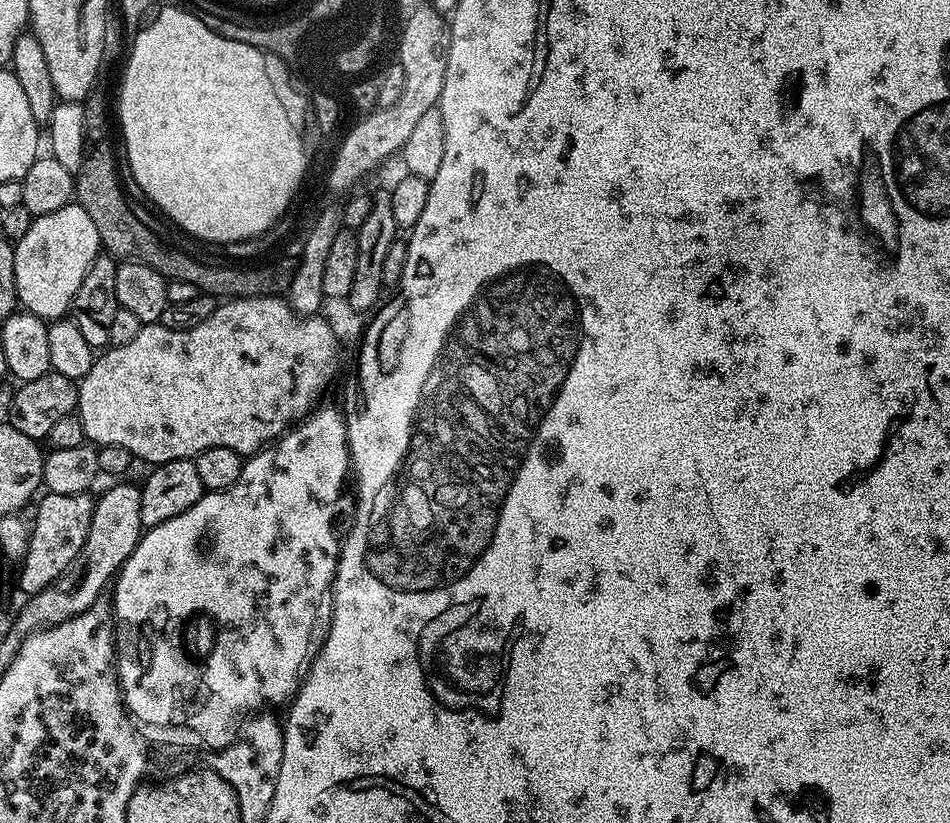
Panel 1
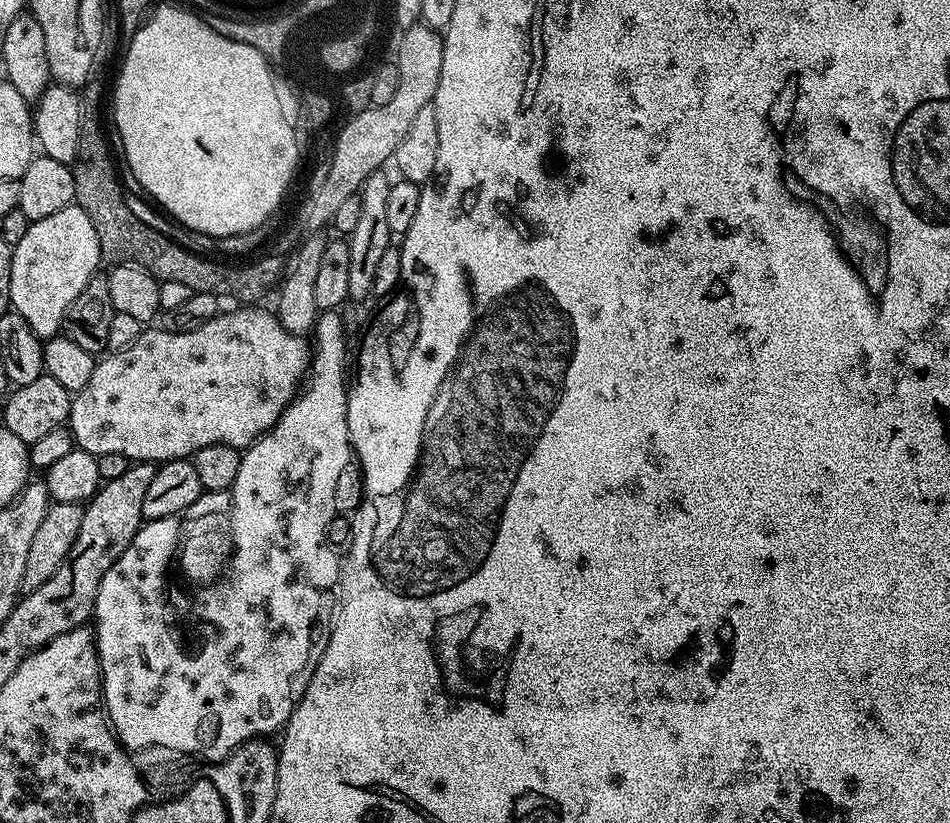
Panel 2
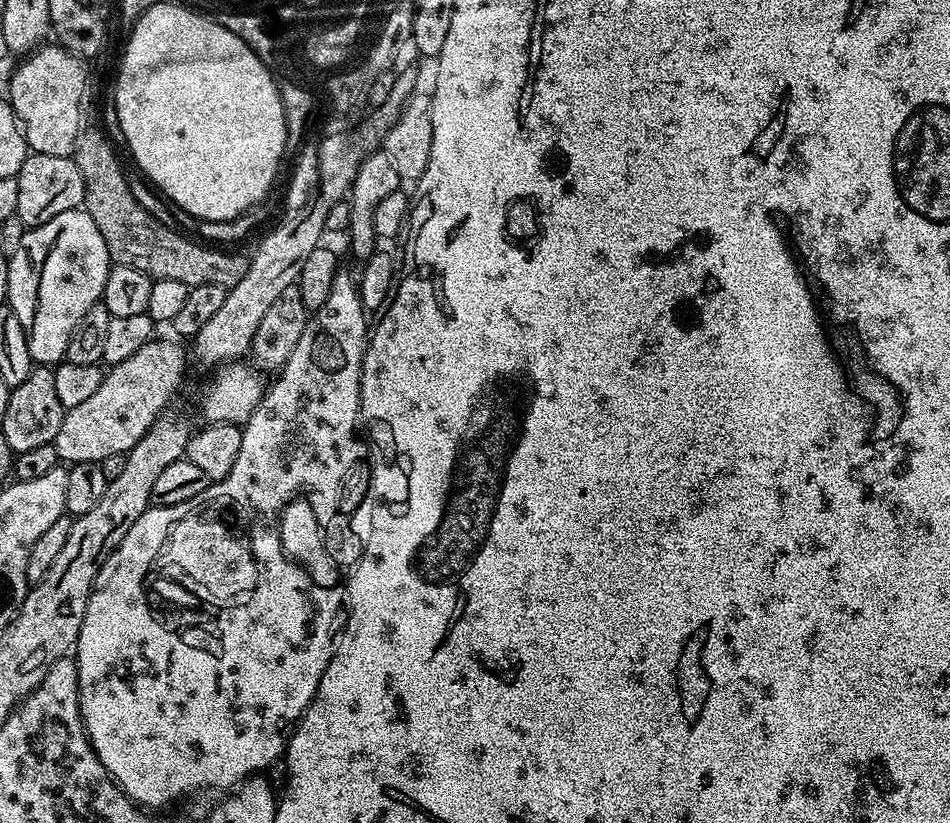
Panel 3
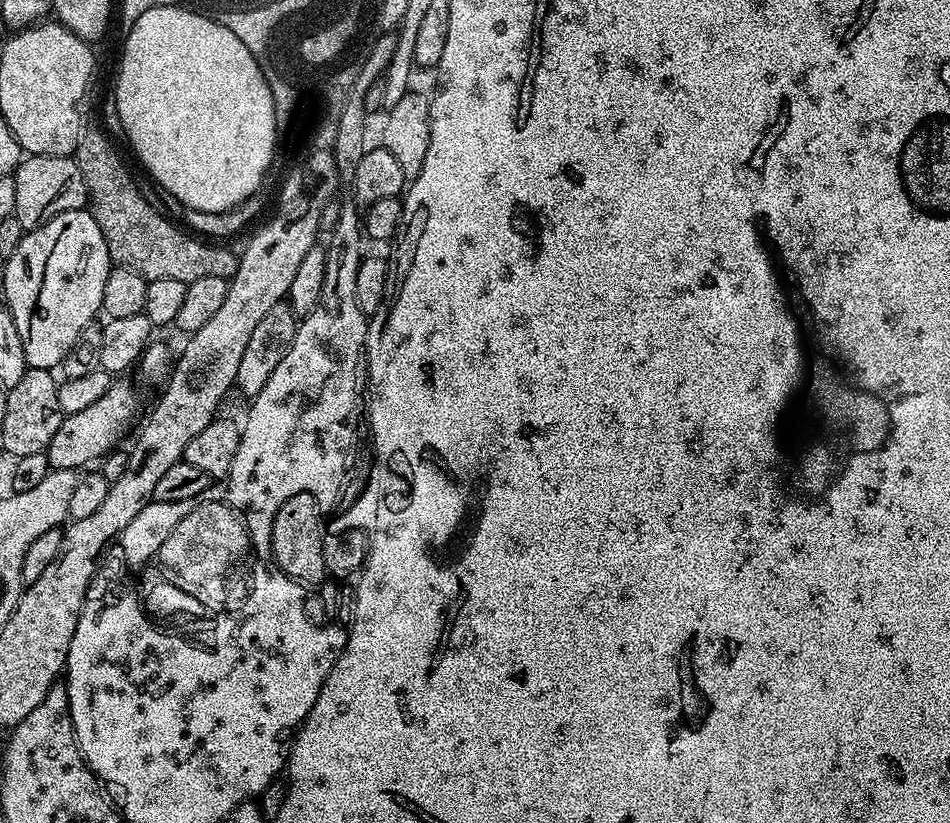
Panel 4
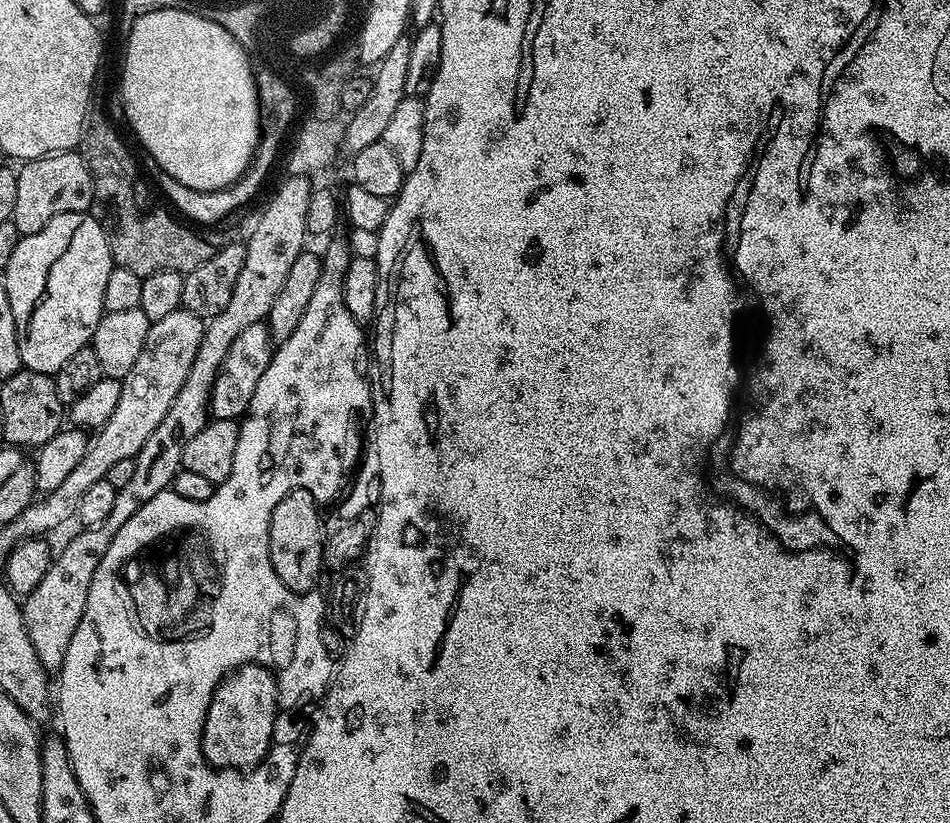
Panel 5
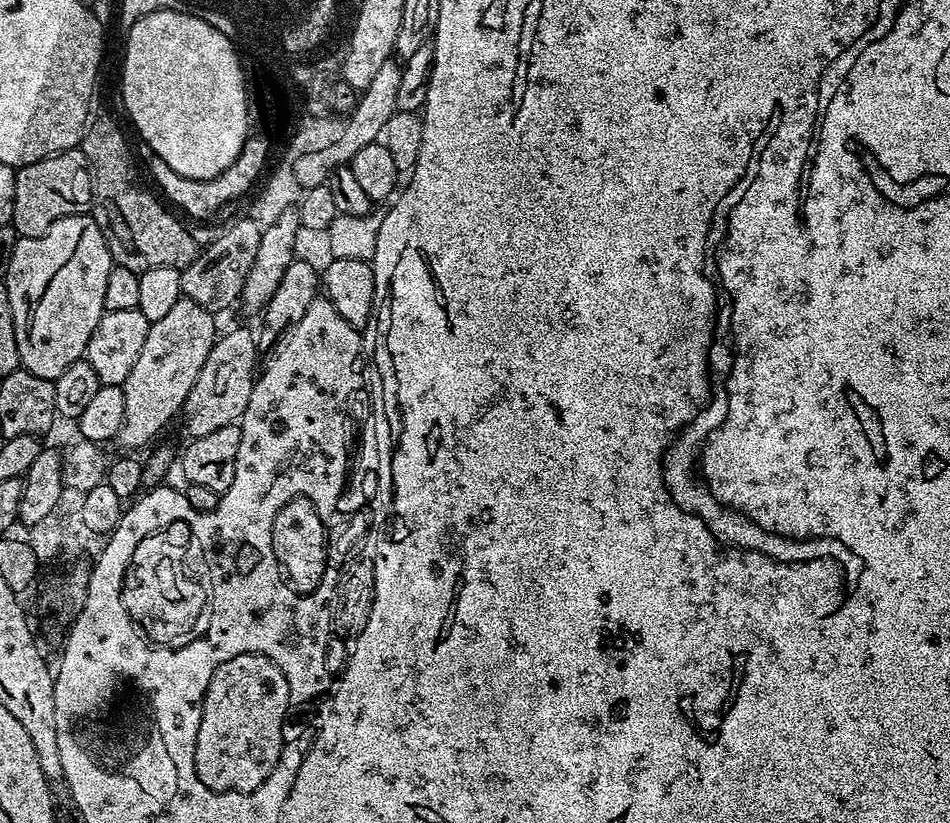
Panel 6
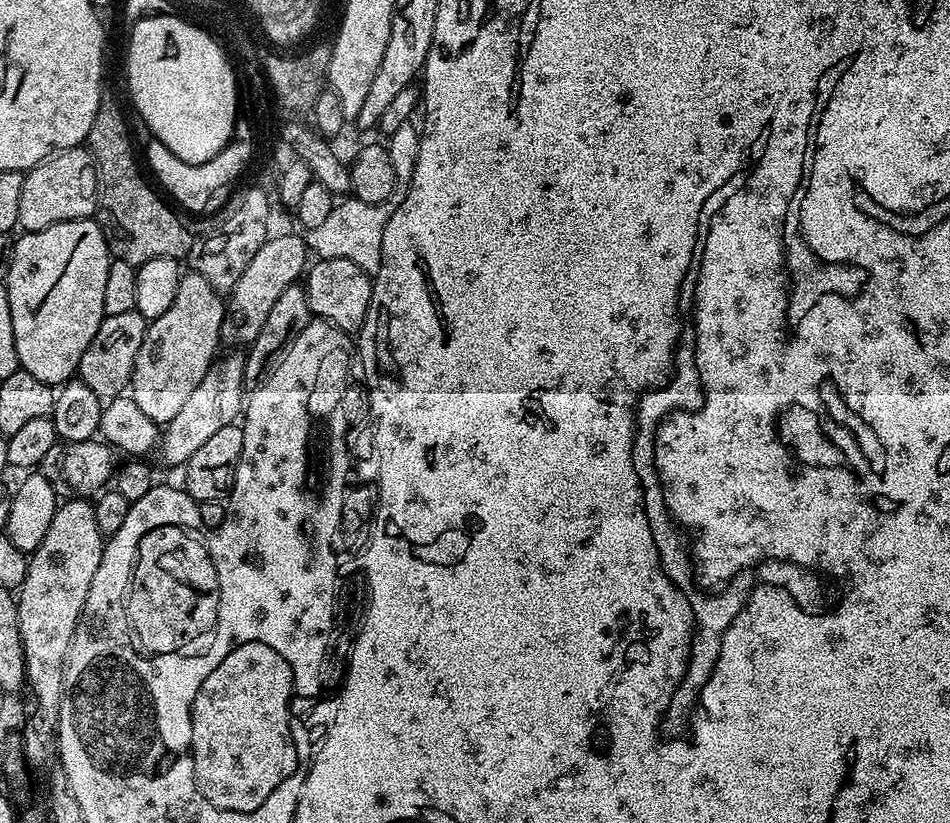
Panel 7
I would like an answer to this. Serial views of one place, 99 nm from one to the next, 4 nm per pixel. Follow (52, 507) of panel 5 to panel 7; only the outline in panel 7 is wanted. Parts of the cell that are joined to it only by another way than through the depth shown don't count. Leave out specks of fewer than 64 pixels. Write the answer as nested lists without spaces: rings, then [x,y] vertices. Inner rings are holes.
[[[188,270],[181,275],[180,285],[178,286],[178,298],[174,298],[174,306],[170,306],[170,310],[166,310],[166,314],[162,314],[162,318],[149,323],[148,333],[144,335],[144,341],[142,342],[142,350],[138,350],[138,358],[132,371],[130,395],[134,402],[138,402],[138,410],[142,410],[142,414],[146,414],[146,418],[150,418],[157,426],[166,426],[172,421],[174,414],[178,414],[178,410],[182,410],[182,405],[185,404],[186,398],[190,398],[190,393],[194,391],[194,386],[198,386],[198,382],[202,382],[206,370],[212,365],[212,361],[217,355],[216,348],[219,349],[221,347],[220,327],[224,317],[224,306],[225,301],[222,299],[221,293],[216,292],[214,286],[210,286],[210,282],[206,282],[206,278],[202,278],[202,274]]]

